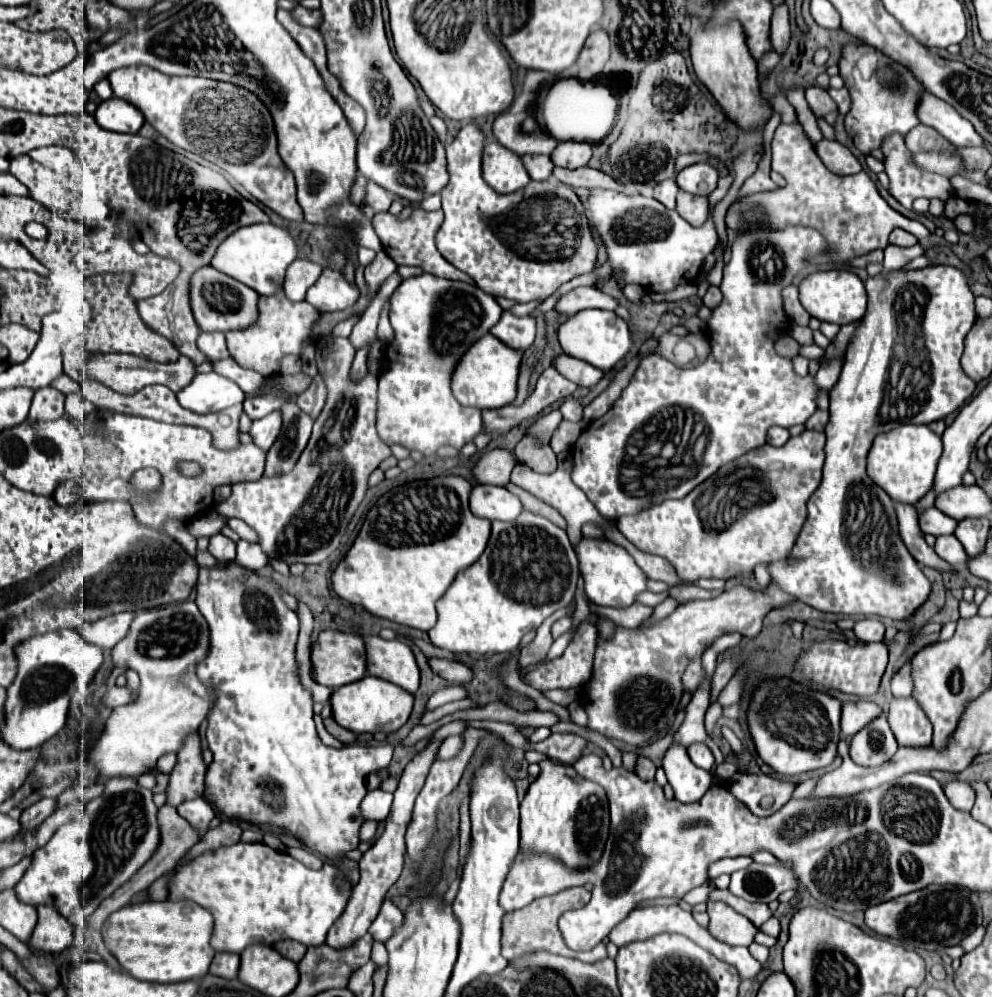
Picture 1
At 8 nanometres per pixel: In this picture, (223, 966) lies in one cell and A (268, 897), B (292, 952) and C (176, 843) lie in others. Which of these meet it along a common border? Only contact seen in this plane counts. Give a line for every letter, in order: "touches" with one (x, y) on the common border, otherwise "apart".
A: touches (227, 951)
B: apart
C: apart

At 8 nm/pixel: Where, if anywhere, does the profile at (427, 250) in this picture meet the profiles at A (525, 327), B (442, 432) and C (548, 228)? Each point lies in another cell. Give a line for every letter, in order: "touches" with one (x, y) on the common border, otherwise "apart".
A: apart
B: touches (448, 279)
C: touches (444, 257)

